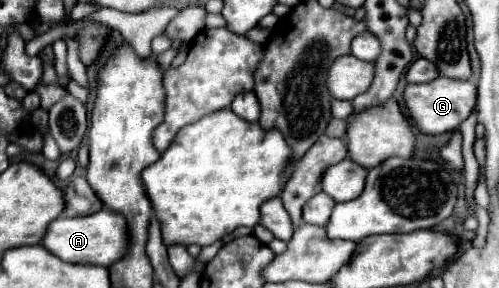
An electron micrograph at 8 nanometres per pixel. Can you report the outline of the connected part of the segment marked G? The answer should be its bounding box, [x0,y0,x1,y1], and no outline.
[404,77,476,135]

